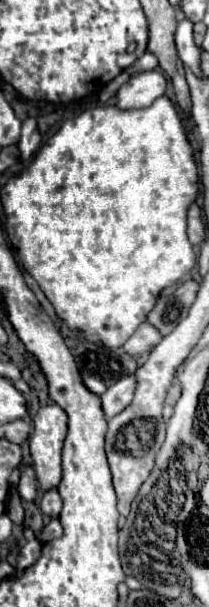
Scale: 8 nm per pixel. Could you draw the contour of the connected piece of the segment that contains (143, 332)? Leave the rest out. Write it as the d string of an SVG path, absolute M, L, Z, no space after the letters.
M141 323L137 327L137 331L125 341L123 349L129 353L129 355L147 355L153 345L157 345L157 341L161 341L161 335L155 327L151 327L149 323Z

